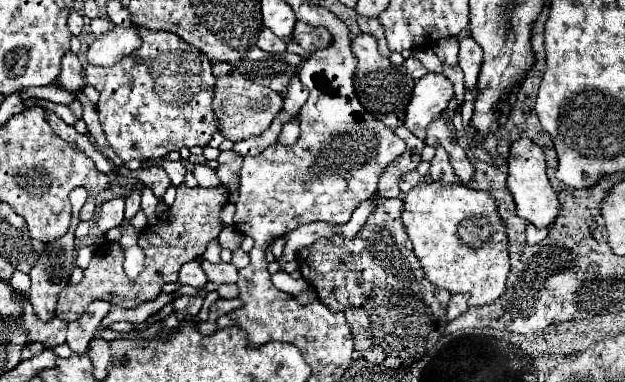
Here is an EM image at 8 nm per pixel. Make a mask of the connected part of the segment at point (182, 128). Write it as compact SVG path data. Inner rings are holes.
M139 27L139 35L143 39L143 45L135 53L123 57L111 67L87 65L85 69L87 83L99 91L97 113L107 143L124 163L131 160L143 162L147 159L157 159L181 147L207 147L211 135L217 131L217 121L211 111L211 89L215 85L211 61L201 51L197 51L197 47L191 47L175 33L149 31L145 27ZM163 51L195 51L195 55L199 55L199 63L203 63L203 87L199 87L199 95L195 95L191 103L183 103L183 107L179 107L179 103L163 103L163 99L155 95L151 63L155 63L155 59L159 59Z

